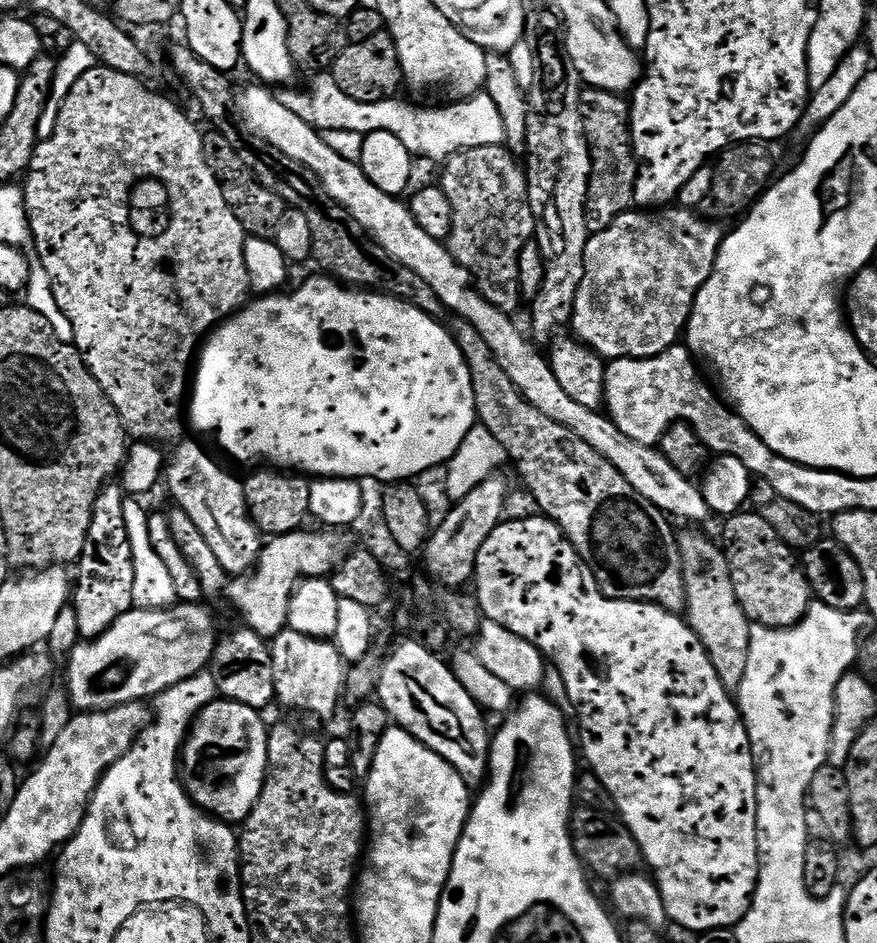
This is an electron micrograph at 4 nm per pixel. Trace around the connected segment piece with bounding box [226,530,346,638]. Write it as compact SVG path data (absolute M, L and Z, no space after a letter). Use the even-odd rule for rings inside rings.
M301 530L285 536L273 536L260 549L260 558L247 575L237 575L226 589L226 597L240 611L247 627L265 638L285 631L288 607L301 578L324 578L333 573L344 560L344 540L339 531ZM300 576L300 577L299 577ZM297 579L297 580L296 580Z

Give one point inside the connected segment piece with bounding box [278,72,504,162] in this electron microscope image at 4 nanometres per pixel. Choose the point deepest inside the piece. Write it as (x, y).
(433, 133)

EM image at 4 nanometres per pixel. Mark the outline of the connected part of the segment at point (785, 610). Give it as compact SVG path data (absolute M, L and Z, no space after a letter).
M742 510L727 517L723 524L724 557L730 566L734 594L738 594L746 618L767 628L793 628L814 602L801 557L755 511Z

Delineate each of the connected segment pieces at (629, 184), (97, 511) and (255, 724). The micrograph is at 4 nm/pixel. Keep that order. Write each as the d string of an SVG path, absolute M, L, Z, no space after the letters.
M585 87L580 94L580 109L588 149L592 155L592 173L586 198L586 226L589 233L606 230L634 204L636 155L632 149L632 110L619 92Z
M109 482L94 502L86 546L78 561L80 573L74 576L74 595L70 607L76 611L78 630L85 641L97 640L122 614L134 607L134 554L126 530L126 493L119 483Z
M217 698L196 715L182 749L182 783L189 800L209 816L239 825L254 810L268 773L269 725L257 709Z

